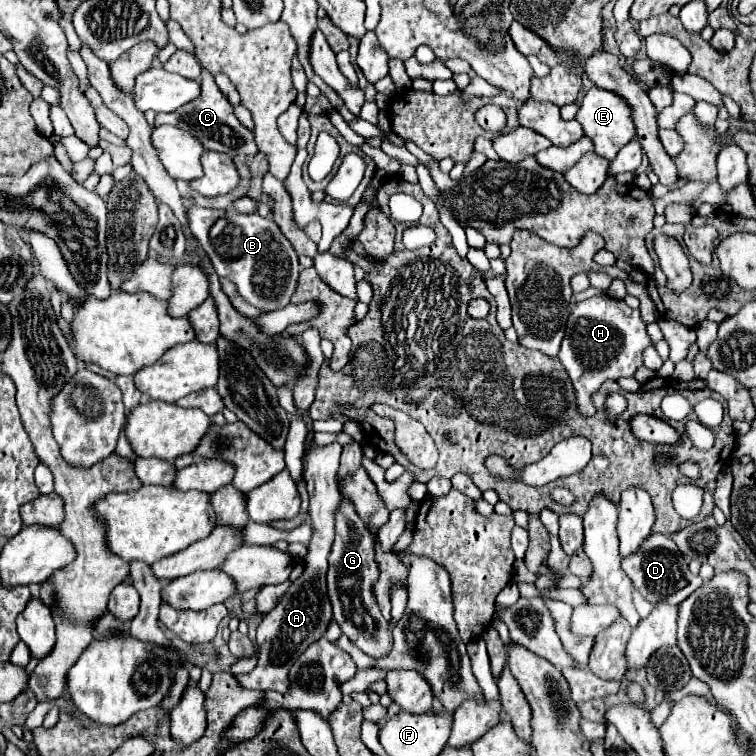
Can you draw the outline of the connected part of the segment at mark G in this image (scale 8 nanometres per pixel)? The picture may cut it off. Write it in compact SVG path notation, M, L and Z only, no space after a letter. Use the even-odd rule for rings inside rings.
M342 499L340 511L336 515L336 541L328 561L328 595L332 599L334 619L342 633L370 657L388 655L392 649L392 631L374 597L374 583L378 579L378 567L374 563L374 537L366 523L356 515L352 503L346 499Z

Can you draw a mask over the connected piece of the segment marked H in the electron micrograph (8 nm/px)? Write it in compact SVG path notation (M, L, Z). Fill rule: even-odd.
M602 293L576 303L576 307L572 309L566 321L566 335L558 359L568 371L572 385L576 389L578 411L586 417L594 415L590 395L606 379L616 381L620 377L632 377L636 369L642 367L642 353L650 343L652 341L646 333L644 321L640 319L640 311L630 309L622 299L618 301Z

